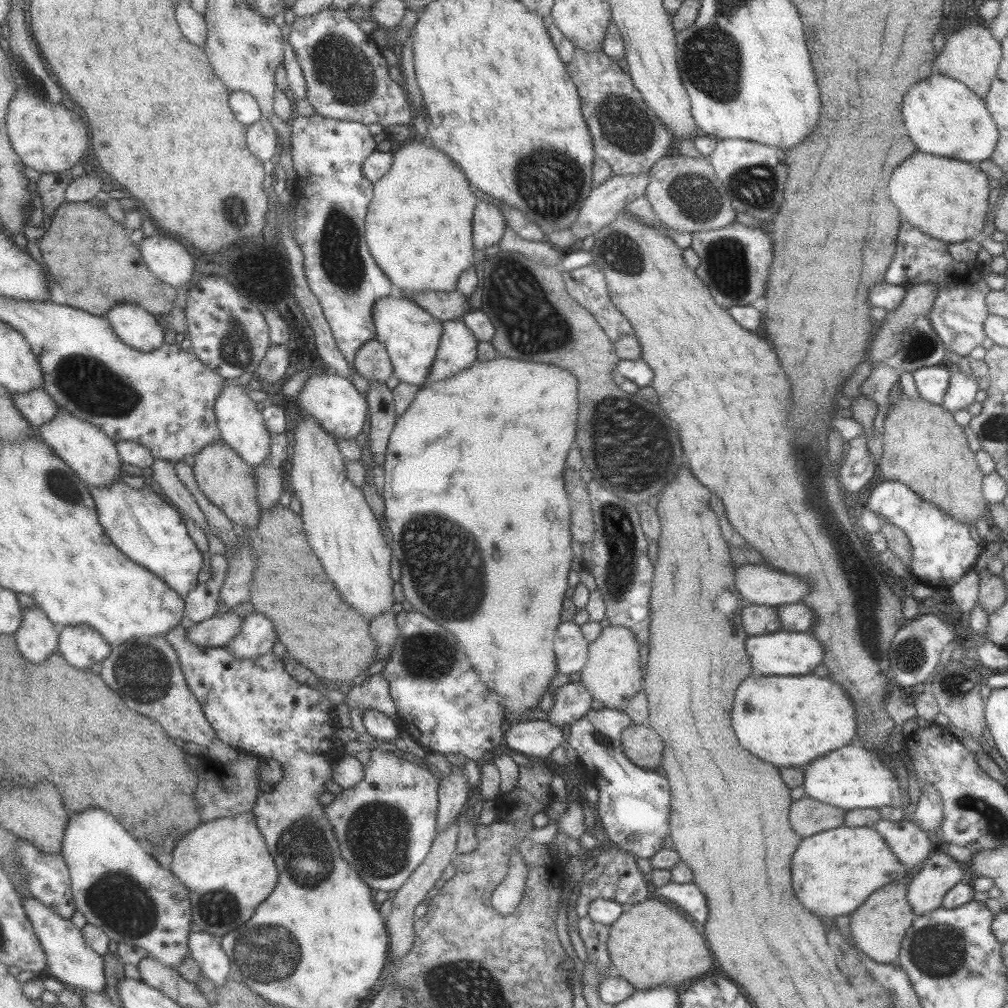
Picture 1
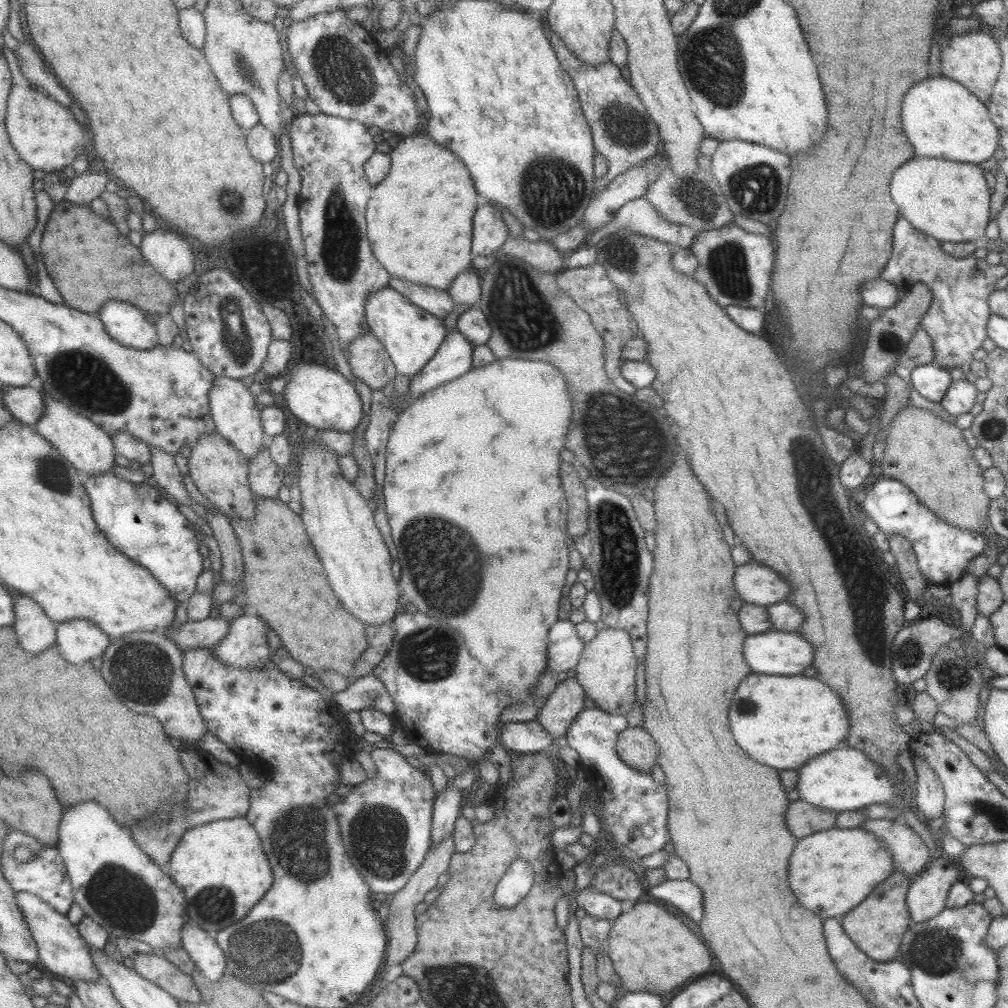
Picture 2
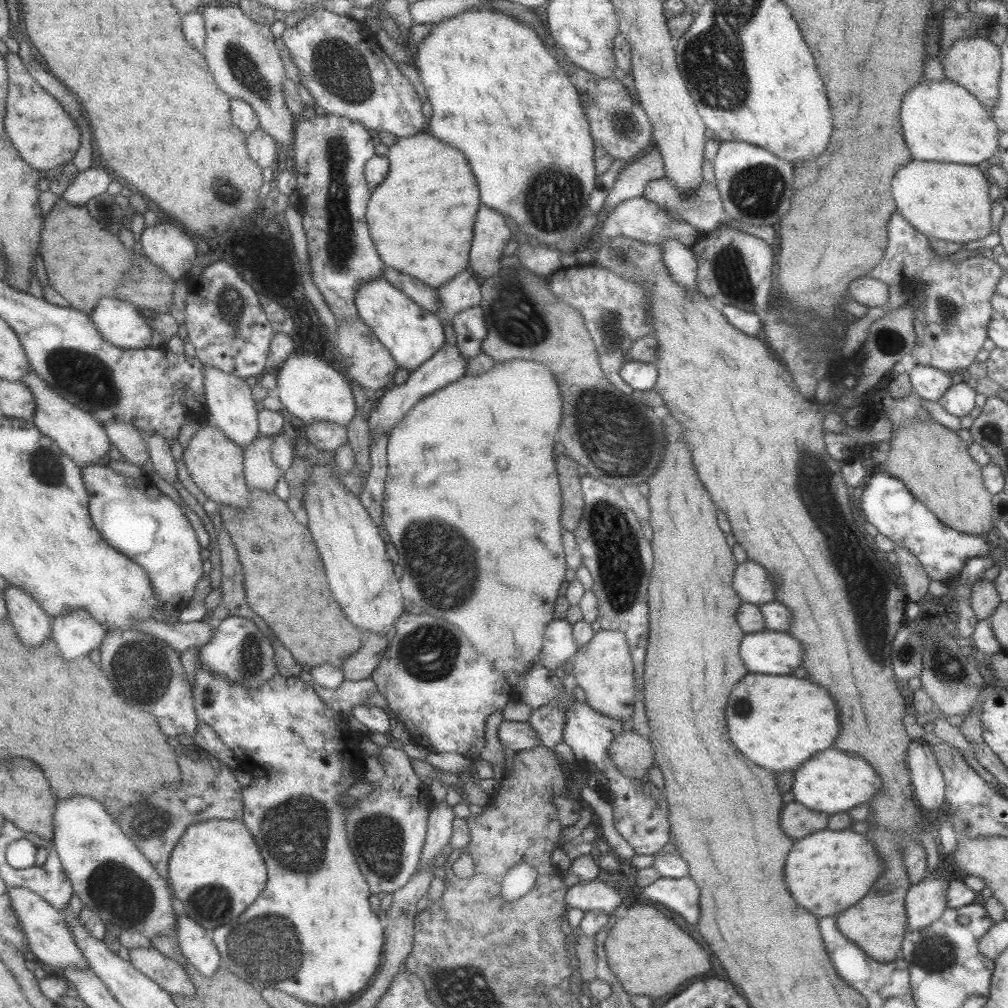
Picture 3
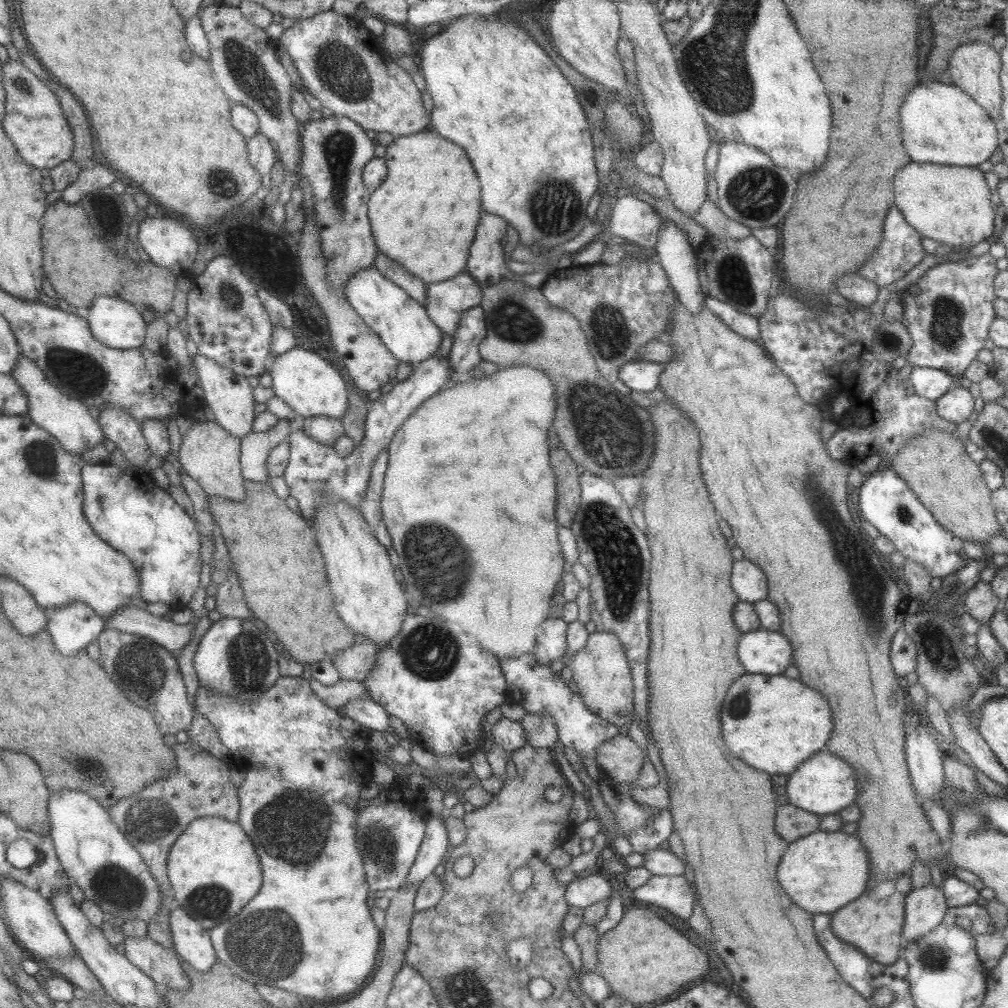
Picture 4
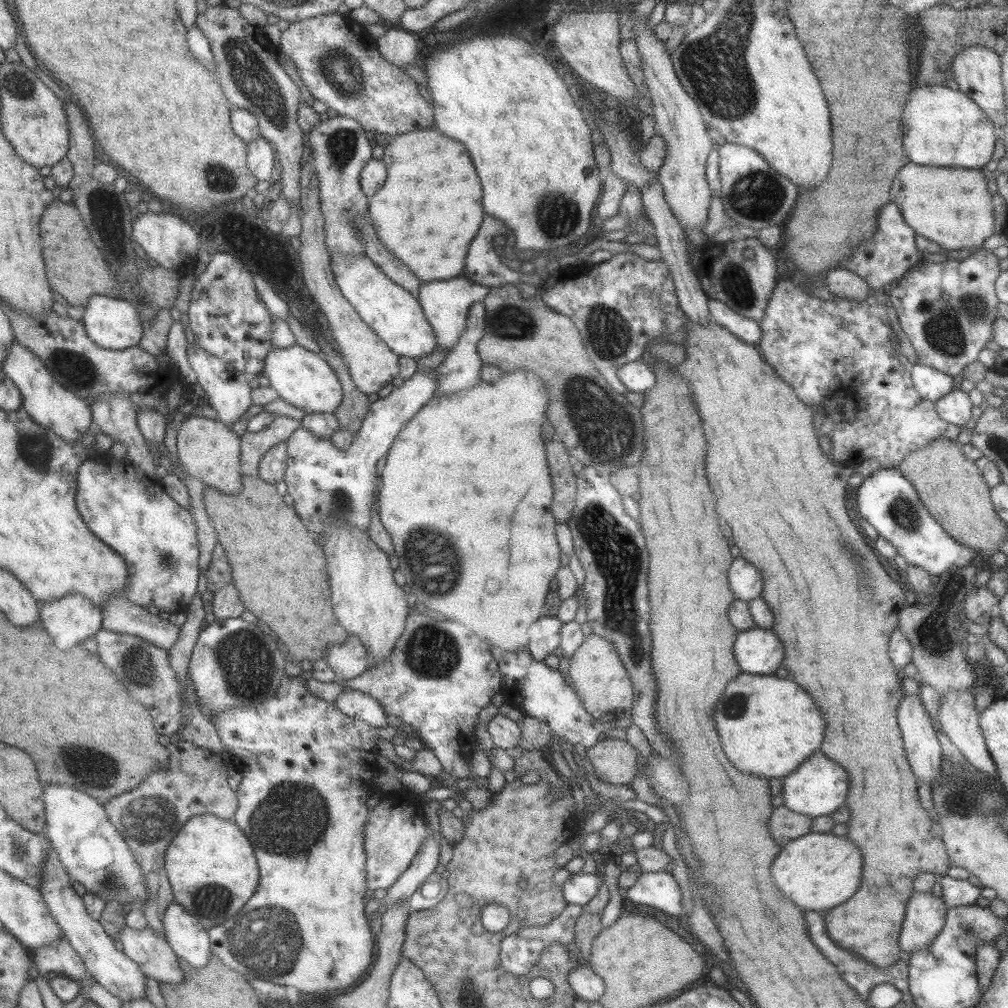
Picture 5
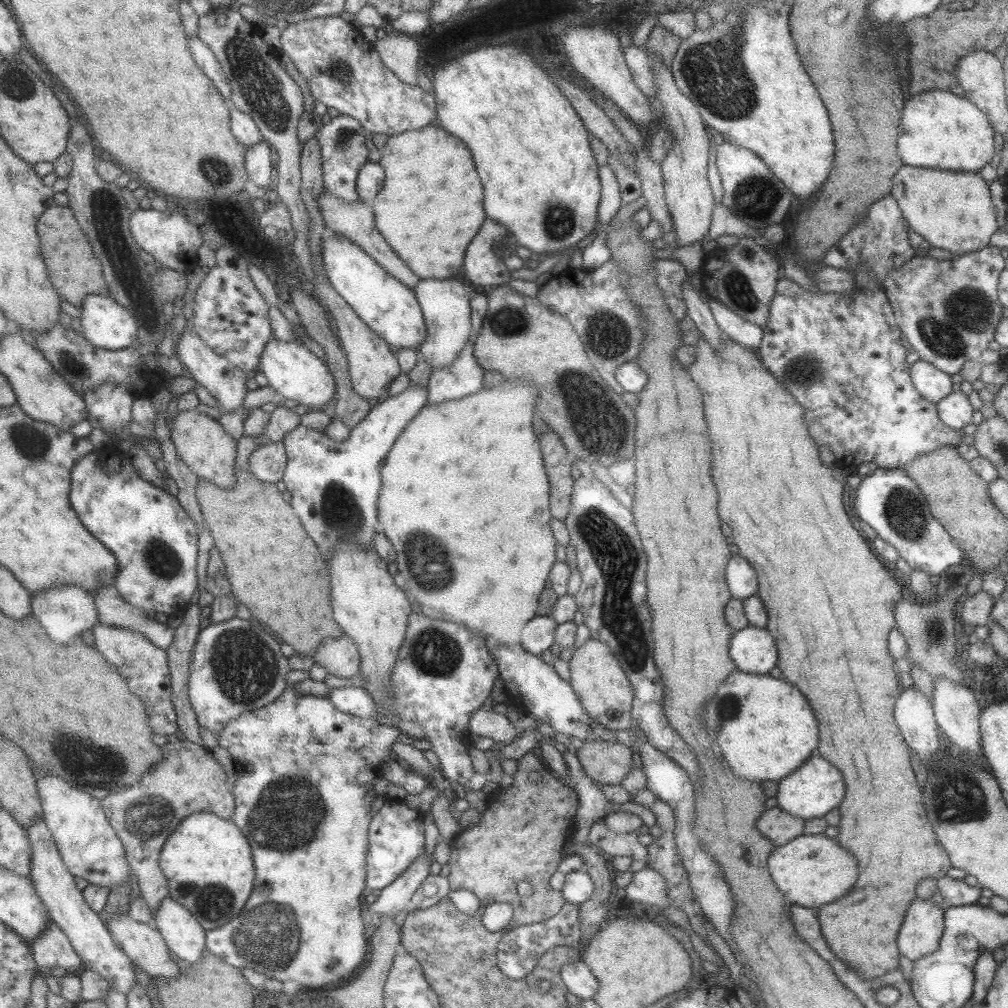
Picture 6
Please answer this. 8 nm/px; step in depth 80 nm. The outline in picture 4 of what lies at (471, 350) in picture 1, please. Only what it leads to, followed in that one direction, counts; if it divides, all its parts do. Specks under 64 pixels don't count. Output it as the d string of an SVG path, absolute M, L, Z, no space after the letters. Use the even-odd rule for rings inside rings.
M433 356L414 365L411 375L395 386L389 386L371 403L366 412L363 438L346 457L334 452L332 445L321 444L313 440L300 427L290 431L288 441L289 456L282 478L288 487L289 494L297 501L304 522L311 526L316 506L326 502L343 501L351 508L360 511L361 501L366 491L373 459L382 448L386 449L400 424L430 396L440 392L447 378L451 376L447 359Z

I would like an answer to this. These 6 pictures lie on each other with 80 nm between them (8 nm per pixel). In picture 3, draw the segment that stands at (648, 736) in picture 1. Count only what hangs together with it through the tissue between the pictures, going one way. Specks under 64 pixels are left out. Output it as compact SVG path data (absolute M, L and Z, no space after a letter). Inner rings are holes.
M632 729L623 730L607 748L607 759L625 778L643 778L647 770L655 765L654 756L651 742Z

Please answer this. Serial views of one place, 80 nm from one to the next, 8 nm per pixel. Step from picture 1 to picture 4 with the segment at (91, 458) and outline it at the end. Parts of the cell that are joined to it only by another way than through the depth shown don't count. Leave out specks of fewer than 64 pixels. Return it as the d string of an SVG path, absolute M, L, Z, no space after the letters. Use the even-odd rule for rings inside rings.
M20 352L18 367L14 368L12 376L26 392L28 397L27 415L39 428L46 429L59 444L70 453L81 454L84 448L92 448L102 443L104 434L100 431L92 410L89 410L80 400L62 393L57 385L51 384L46 373Z

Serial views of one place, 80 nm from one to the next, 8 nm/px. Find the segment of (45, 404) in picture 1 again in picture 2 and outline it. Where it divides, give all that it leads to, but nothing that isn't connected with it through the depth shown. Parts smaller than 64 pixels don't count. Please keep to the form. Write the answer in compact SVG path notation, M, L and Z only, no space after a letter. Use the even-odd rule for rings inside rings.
M5 385L5 392L3 392L3 398L6 403L6 407L10 409L14 418L23 424L32 425L37 422L43 412L45 412L45 401L43 401L44 392L35 390L35 388L29 388L29 386L19 386L15 388L13 386Z

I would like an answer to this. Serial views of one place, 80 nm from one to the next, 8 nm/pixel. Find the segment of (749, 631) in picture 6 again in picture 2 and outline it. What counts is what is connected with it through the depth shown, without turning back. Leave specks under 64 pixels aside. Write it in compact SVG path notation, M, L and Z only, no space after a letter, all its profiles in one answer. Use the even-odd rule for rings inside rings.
M769 629L759 634L746 635L742 644L742 653L751 672L795 676L795 674L802 672L805 666L810 666L813 658L813 647L809 646L804 637L796 632L790 633Z

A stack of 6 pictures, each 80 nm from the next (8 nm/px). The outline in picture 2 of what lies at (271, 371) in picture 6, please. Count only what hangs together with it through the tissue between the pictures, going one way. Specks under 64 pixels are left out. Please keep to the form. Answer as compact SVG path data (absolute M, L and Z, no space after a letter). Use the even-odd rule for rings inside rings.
M303 361L295 362L291 371L286 372L289 380L279 395L289 412L304 422L309 429L331 429L351 433L361 418L361 401L353 385L327 363L322 365Z

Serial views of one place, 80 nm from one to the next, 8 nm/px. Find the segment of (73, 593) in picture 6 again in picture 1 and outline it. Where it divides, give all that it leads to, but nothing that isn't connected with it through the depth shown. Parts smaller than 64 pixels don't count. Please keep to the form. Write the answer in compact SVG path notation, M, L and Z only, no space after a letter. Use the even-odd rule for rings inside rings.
M76 624L58 628L56 651L75 668L89 668L108 655L110 644L88 624Z

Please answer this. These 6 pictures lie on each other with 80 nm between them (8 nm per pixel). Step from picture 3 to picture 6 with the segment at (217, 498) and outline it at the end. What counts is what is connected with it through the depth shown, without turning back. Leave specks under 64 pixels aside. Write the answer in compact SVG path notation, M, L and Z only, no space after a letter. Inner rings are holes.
M176 410L171 422L170 439L178 457L198 477L207 479L219 488L229 488L236 483L235 460L236 440L229 436L218 423L216 416L209 416L193 410Z

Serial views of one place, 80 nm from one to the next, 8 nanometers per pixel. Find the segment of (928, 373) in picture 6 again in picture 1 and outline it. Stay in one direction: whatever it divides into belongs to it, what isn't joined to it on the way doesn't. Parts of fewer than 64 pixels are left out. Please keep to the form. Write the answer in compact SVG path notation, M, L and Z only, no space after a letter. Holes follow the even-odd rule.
M948 364L917 368L912 372L919 397L934 405L941 405L949 385Z

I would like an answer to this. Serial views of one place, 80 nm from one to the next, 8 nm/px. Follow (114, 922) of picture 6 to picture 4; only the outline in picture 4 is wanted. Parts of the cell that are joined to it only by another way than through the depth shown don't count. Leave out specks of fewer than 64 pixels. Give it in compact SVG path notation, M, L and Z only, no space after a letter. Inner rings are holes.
M148 934L143 938L124 937L124 955L161 989L185 990L189 979L181 968L181 959L171 949L154 941Z

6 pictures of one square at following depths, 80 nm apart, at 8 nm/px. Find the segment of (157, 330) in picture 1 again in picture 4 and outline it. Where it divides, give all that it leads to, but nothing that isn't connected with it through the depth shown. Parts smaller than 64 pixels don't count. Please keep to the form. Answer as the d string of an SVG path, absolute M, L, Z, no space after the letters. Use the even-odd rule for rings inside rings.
M97 296L83 315L93 338L107 348L137 348L145 338L146 322L142 314L123 299Z

